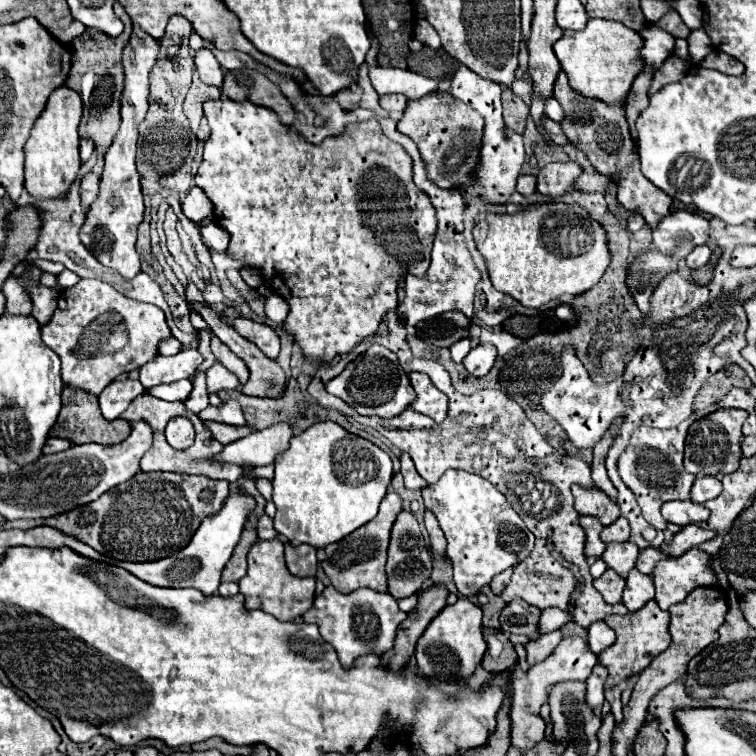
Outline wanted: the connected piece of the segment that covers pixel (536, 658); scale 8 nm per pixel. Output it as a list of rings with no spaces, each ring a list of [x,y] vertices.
[[[556,630],[556,632],[540,636],[538,640],[530,640],[528,644],[524,644],[526,654],[528,654],[528,664],[534,666],[534,664],[546,660],[550,656],[550,652],[558,646],[560,640],[562,640],[562,632]]]

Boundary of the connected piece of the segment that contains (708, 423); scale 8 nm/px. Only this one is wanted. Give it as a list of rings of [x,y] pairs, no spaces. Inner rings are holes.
[[[716,410],[714,414],[696,420],[686,436],[686,454],[684,454],[684,468],[686,472],[694,476],[724,476],[738,468],[738,462],[742,458],[740,452],[740,440],[742,440],[742,424],[748,418],[748,412],[744,410]]]

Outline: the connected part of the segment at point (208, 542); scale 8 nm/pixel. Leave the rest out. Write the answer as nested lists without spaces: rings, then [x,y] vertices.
[[[234,490],[228,496],[228,500],[224,502],[224,508],[218,514],[202,520],[200,528],[196,530],[196,534],[192,536],[190,544],[184,550],[180,550],[180,552],[176,552],[168,558],[162,558],[162,560],[122,562],[120,566],[124,570],[128,570],[130,574],[134,574],[136,578],[140,578],[140,580],[144,580],[152,586],[160,586],[160,588],[196,588],[202,594],[212,596],[212,594],[216,594],[216,590],[220,586],[220,574],[222,574],[228,558],[232,556],[234,546],[238,544],[242,526],[244,526],[248,514],[252,512],[252,508],[254,508],[254,498],[244,496],[238,490]]]

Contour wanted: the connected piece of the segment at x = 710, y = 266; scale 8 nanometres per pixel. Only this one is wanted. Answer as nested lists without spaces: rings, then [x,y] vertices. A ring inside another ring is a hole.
[[[712,256],[712,260],[704,266],[704,268],[698,268],[692,272],[692,280],[696,284],[708,284],[712,280],[712,272],[714,272],[714,266],[716,266],[716,258]]]

